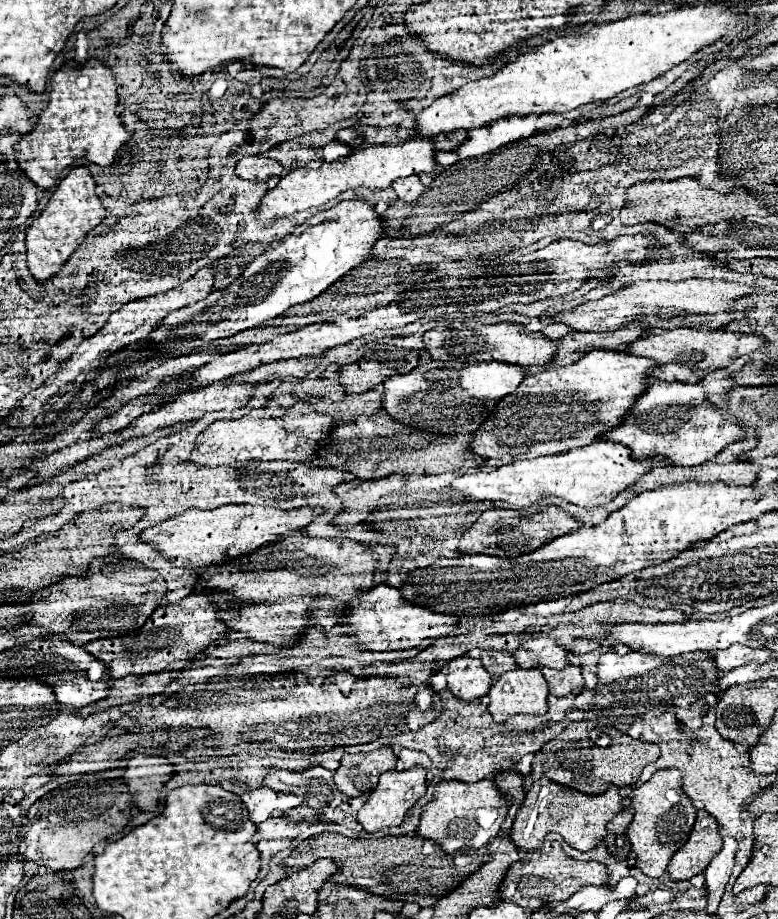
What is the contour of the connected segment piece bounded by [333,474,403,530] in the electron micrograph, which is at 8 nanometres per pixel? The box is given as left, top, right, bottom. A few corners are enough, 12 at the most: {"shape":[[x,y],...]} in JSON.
{"shape":[[401,476],[349,480],[333,488],[343,510],[333,526],[367,520],[379,498],[401,488]]}

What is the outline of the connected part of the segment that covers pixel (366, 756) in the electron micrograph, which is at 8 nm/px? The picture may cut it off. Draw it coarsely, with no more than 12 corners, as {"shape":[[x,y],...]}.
{"shape":[[389,746],[345,754],[333,774],[349,798],[367,796],[395,768]]}

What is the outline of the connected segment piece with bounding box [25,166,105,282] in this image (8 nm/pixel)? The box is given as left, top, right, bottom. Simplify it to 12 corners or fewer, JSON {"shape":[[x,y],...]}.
{"shape":[[87,166],[73,168],[27,228],[39,282],[105,218]]}

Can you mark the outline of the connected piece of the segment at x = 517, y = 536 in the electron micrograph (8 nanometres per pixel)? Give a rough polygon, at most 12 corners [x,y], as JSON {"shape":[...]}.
{"shape":[[559,506],[485,510],[459,552],[515,558],[583,524]]}

